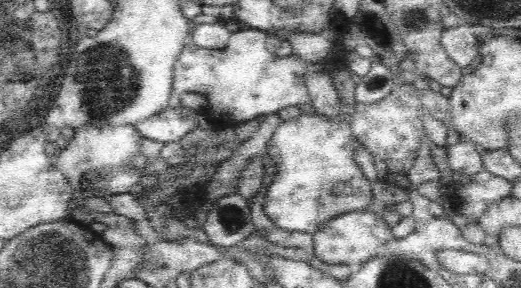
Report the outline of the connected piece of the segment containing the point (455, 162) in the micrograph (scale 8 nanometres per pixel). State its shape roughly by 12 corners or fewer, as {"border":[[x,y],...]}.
{"border":[[476,144],[446,146],[454,174],[474,176],[484,164]]}

